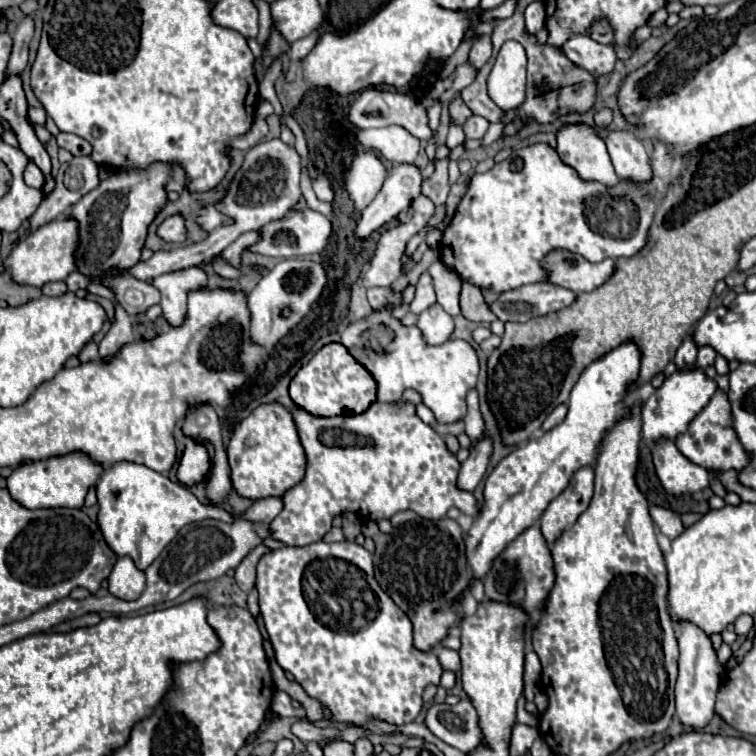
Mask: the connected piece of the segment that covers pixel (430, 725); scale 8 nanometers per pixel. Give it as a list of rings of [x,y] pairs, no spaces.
[[[460,700],[456,706],[432,704],[428,708],[424,724],[436,738],[462,750],[464,754],[468,754],[468,750],[472,750],[472,746],[480,746],[480,726],[476,726],[476,710],[472,710],[472,702],[468,702],[468,700]]]

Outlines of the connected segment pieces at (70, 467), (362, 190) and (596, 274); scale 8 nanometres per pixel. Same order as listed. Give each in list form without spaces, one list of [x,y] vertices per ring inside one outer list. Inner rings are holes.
[[[68,454],[68,458],[46,458],[44,462],[24,462],[8,476],[8,490],[14,500],[18,500],[22,506],[34,510],[34,508],[82,508],[84,498],[88,490],[96,484],[100,474],[104,472],[102,464],[92,462],[88,454]]]
[[[364,152],[358,154],[356,160],[352,162],[352,166],[346,170],[346,178],[348,178],[348,192],[350,198],[354,200],[356,210],[364,210],[376,196],[376,192],[380,190],[384,178],[386,178],[386,168],[384,164],[378,160],[376,154],[372,152]]]
[[[566,250],[550,252],[542,262],[550,270],[552,284],[570,288],[574,292],[590,292],[602,286],[616,272],[616,260],[606,258],[594,264]]]

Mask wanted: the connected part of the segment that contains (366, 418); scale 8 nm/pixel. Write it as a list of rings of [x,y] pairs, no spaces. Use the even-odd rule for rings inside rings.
[[[374,402],[362,414],[334,418],[318,418],[302,408],[294,408],[292,418],[306,452],[306,476],[298,486],[290,488],[282,496],[284,510],[268,524],[270,536],[274,540],[286,546],[308,546],[322,540],[330,532],[332,520],[344,512],[354,512],[362,522],[366,522],[368,518],[372,518],[374,522],[384,518],[388,520],[402,510],[412,510],[426,520],[440,520],[452,506],[468,516],[478,514],[472,492],[460,490],[456,486],[456,474],[460,472],[462,464],[458,462],[456,454],[448,450],[444,438],[418,418],[416,406],[412,402]],[[344,430],[356,434],[356,446],[342,448],[336,444],[336,438],[342,438],[340,434]]]

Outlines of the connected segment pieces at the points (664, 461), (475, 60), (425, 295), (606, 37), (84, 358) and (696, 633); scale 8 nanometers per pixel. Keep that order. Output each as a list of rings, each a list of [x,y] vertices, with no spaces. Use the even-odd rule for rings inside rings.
[[[664,442],[664,446],[656,446],[656,450],[652,450],[652,458],[656,474],[666,492],[686,494],[708,486],[710,472],[684,458],[674,442]]]
[[[482,36],[482,38],[478,38],[478,40],[472,44],[472,50],[470,50],[468,62],[472,62],[472,66],[476,66],[476,70],[480,70],[480,68],[488,62],[490,54],[492,54],[490,36]]]
[[[424,272],[418,280],[418,284],[416,284],[416,296],[410,302],[410,310],[414,314],[420,314],[422,310],[432,306],[434,302],[436,302],[436,294],[434,294],[434,288],[432,288],[432,278],[430,278],[428,272]]]
[[[606,20],[596,22],[596,24],[592,24],[592,28],[590,28],[590,36],[592,36],[596,42],[600,42],[600,44],[610,44],[610,42],[612,42],[612,28],[608,26]]]
[[[91,340],[84,346],[82,352],[78,354],[78,360],[80,362],[88,362],[88,360],[96,360],[96,358],[98,358],[98,345]]]
[[[678,622],[678,682],[676,682],[676,716],[684,726],[704,728],[714,714],[716,690],[724,678],[724,668],[718,664],[716,648],[704,630],[700,630],[694,622]]]

